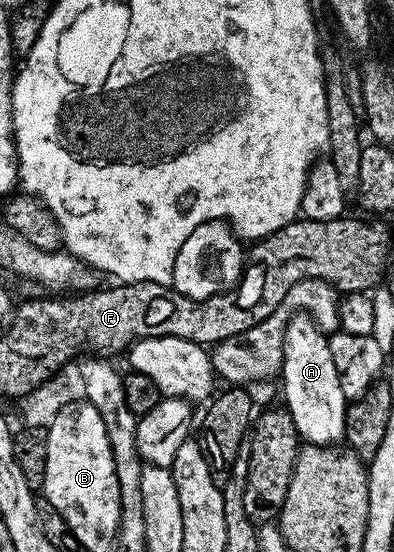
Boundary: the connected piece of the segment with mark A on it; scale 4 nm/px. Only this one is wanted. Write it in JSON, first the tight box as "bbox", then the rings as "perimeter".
{"bbox":[282,312,349,447],"perimeter":[[[297,312],[285,327],[283,377],[282,399],[284,395],[285,401],[283,404],[294,419],[294,427],[301,438],[310,445],[329,447],[343,442],[349,402],[338,379],[338,367],[334,367],[334,355],[330,355],[328,337],[306,312]]]}

